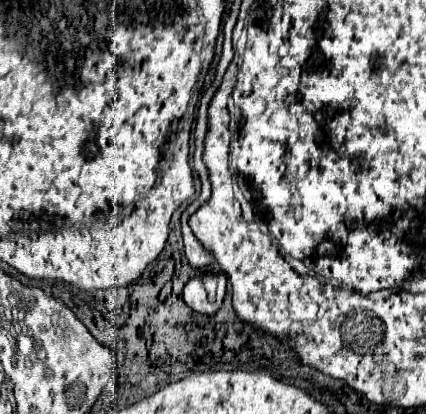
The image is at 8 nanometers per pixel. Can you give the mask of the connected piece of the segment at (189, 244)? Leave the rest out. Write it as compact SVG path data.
M200 198L196 202L192 202L184 212L182 212L182 238L184 238L184 250L186 250L186 258L188 258L188 264L196 270L202 270L202 268L208 268L212 262L214 262L214 256L204 252L204 248L200 246L200 242L194 238L190 226L188 226L188 218L200 208Z

